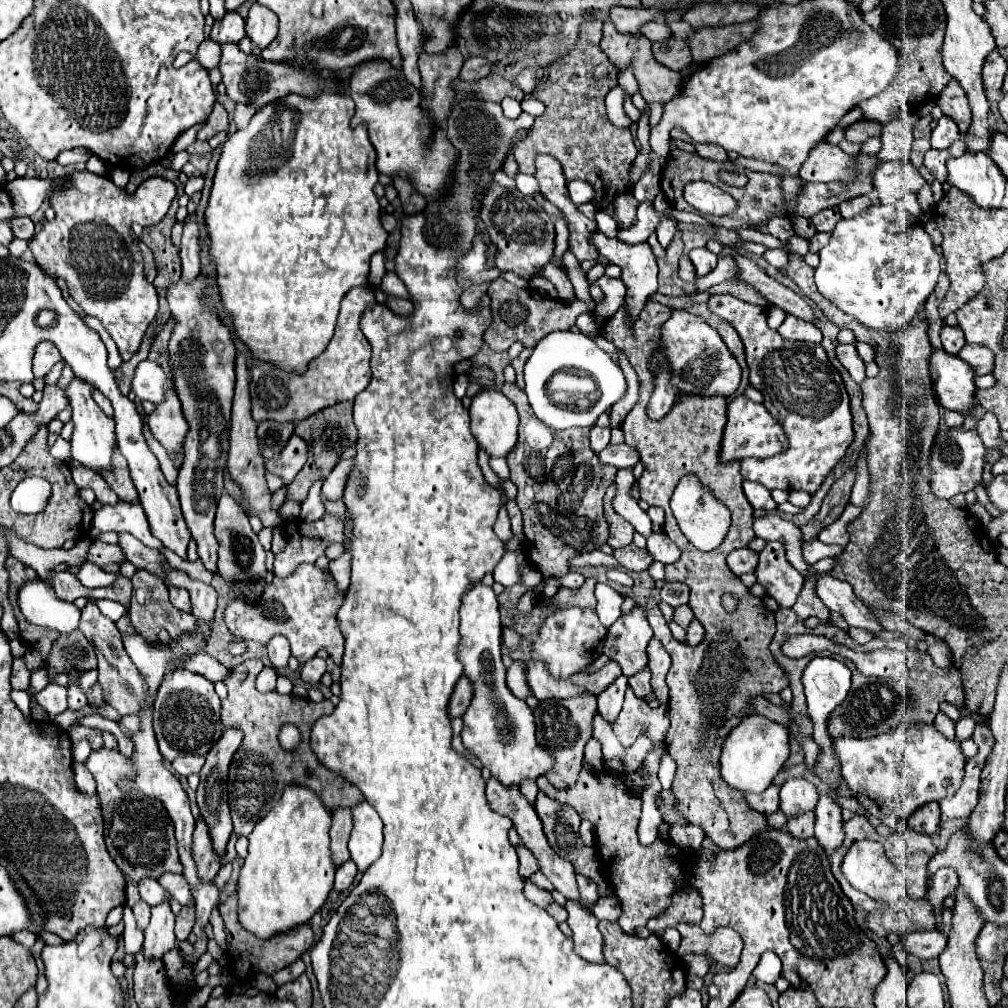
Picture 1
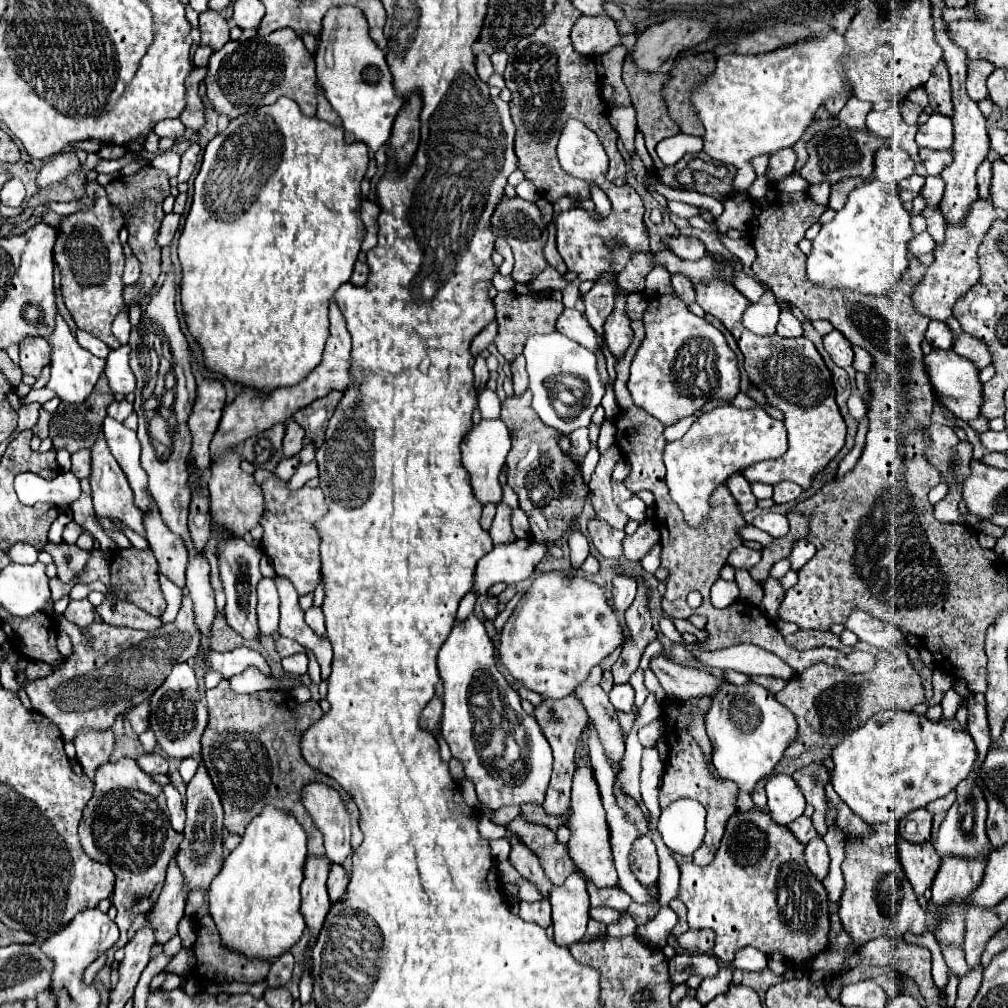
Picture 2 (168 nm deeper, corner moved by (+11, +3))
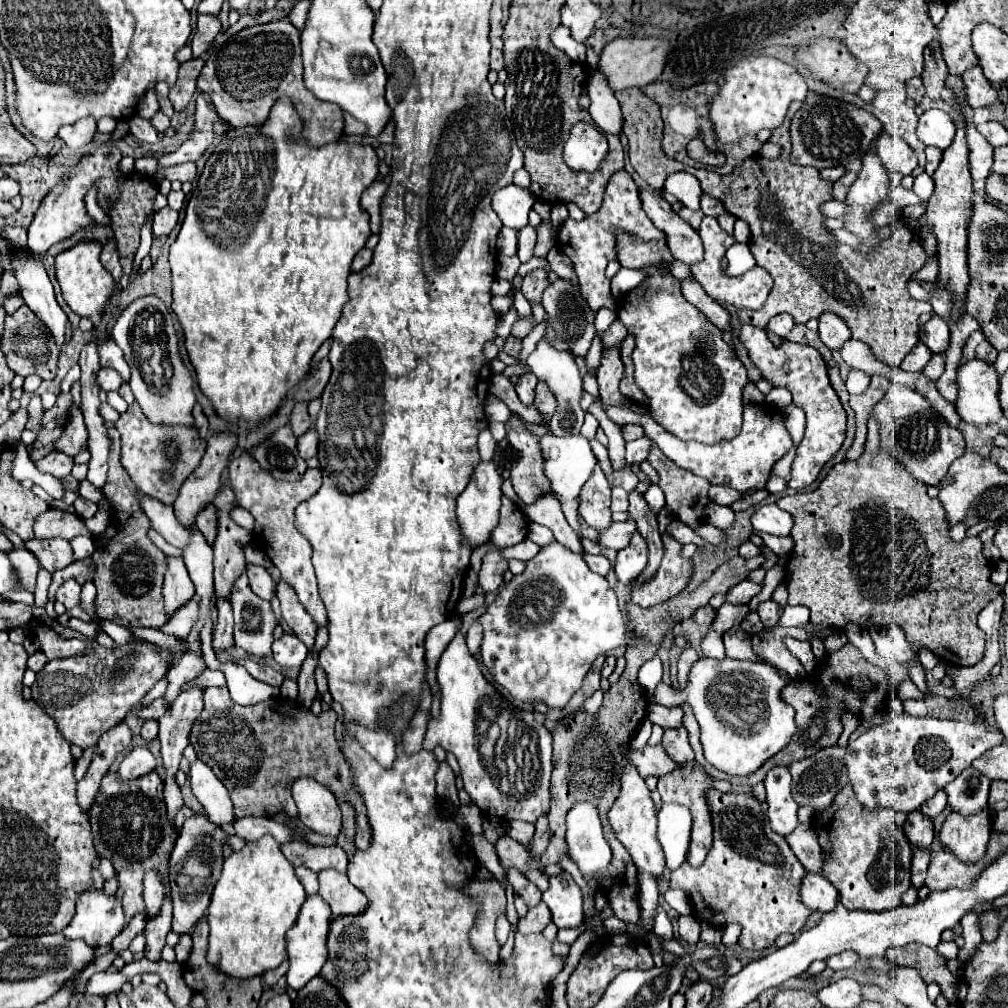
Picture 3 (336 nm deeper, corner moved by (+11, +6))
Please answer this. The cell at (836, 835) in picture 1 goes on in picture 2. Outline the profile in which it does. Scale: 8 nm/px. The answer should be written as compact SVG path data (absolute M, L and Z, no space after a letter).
M817 835L815 839L811 839L807 843L805 859L807 859L809 869L815 873L815 877L825 879L825 875L829 873L829 851L827 851L827 845L821 835Z

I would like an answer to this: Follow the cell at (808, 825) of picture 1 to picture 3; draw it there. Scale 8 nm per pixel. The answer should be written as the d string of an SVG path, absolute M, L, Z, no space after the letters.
M799 824L795 832L789 834L785 840L807 872L819 872L823 860L819 858L819 842L817 834L811 830L811 824Z

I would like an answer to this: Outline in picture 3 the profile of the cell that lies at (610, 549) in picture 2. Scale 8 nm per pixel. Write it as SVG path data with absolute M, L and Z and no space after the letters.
M595 466L591 478L585 482L579 500L579 514L589 526L593 526L599 532L611 524L611 486L607 484L607 478L599 466Z

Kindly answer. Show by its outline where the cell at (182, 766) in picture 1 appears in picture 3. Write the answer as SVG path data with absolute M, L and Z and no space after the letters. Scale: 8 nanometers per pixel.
M133 748L119 764L117 774L123 780L133 780L133 778L141 778L143 774L149 774L151 770L155 770L153 754L147 748Z

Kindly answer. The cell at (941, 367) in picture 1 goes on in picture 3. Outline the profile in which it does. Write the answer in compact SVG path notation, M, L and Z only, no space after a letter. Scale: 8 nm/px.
M967 360L957 368L959 398L955 402L957 414L969 424L995 424L1003 418L997 384L999 374L993 364L985 360Z

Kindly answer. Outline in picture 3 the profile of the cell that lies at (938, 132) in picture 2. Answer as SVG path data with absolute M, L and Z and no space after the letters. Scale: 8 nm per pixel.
M931 108L921 114L919 126L917 126L917 136L927 146L937 146L937 148L945 150L955 138L955 124L947 112Z

